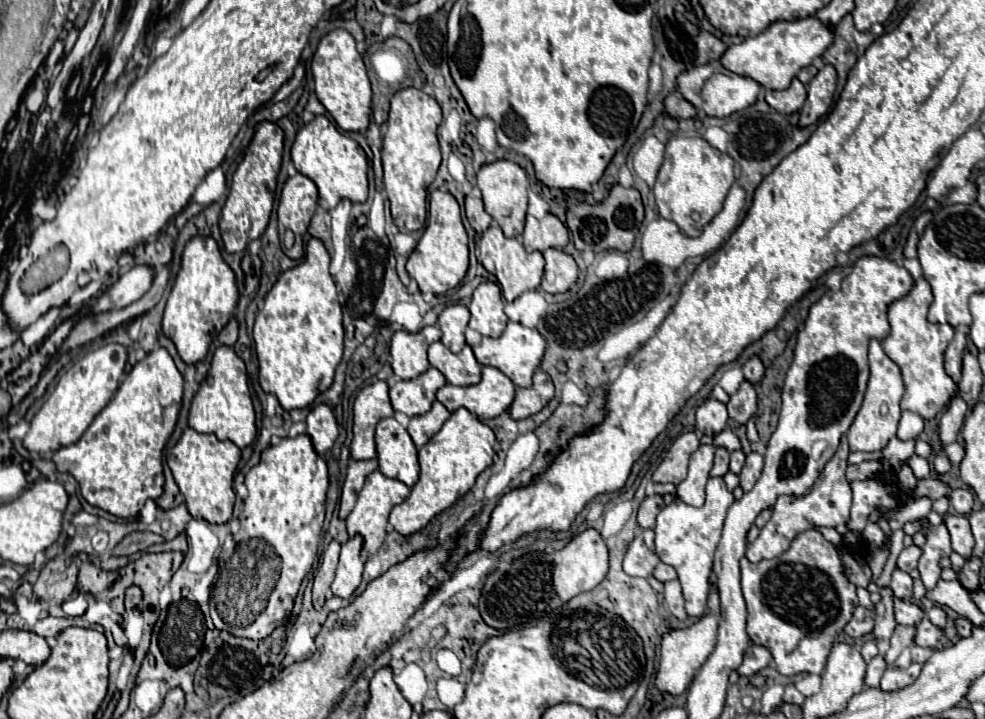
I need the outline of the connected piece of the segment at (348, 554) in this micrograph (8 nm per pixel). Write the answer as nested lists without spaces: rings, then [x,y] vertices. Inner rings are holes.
[[[360,535],[348,539],[348,543],[342,545],[336,579],[332,583],[332,593],[336,597],[348,599],[356,591],[356,587],[360,585],[362,569],[364,569],[364,563],[360,559],[360,549],[362,549],[362,537]]]

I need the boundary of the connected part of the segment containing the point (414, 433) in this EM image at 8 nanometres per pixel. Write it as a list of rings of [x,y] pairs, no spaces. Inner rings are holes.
[[[434,401],[432,409],[428,413],[412,417],[410,425],[408,425],[408,433],[410,433],[412,441],[416,443],[416,447],[426,445],[428,439],[442,429],[442,425],[448,417],[450,417],[450,411],[440,401]]]

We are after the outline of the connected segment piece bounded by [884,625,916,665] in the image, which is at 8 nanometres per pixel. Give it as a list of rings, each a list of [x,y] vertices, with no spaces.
[[[896,625],[892,637],[890,637],[890,649],[886,651],[886,661],[892,665],[894,659],[900,655],[902,649],[914,645],[914,631],[916,627],[906,627],[906,625]]]

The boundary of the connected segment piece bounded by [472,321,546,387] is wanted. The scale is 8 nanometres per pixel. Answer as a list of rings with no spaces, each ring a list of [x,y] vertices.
[[[508,323],[504,333],[498,337],[498,339],[492,339],[492,337],[484,337],[480,345],[472,347],[474,349],[474,355],[478,359],[480,365],[490,365],[490,367],[496,367],[500,369],[504,375],[508,375],[514,385],[518,387],[530,387],[532,383],[532,375],[534,371],[540,367],[540,361],[544,357],[544,351],[546,351],[546,339],[536,331],[536,329],[530,329],[530,327],[524,327],[520,323]]]

